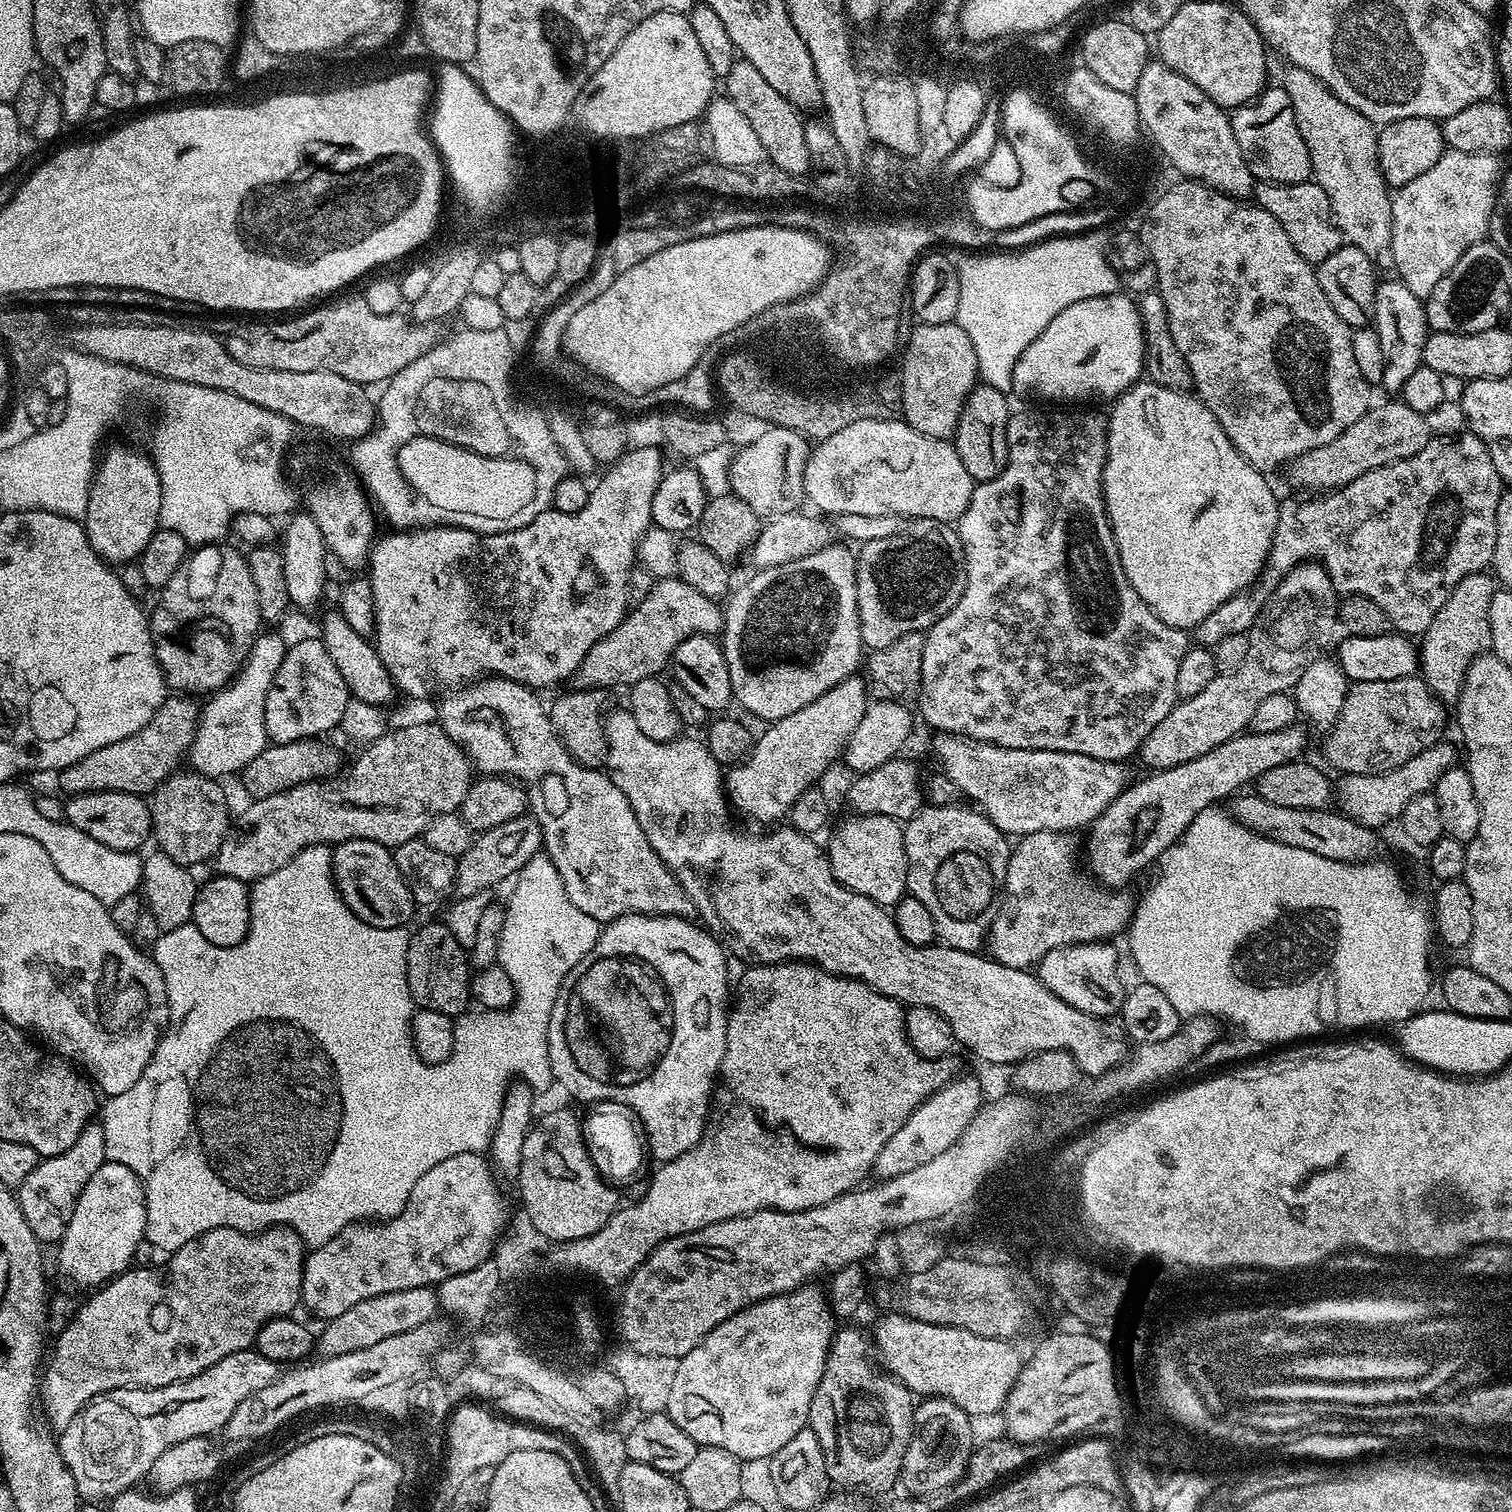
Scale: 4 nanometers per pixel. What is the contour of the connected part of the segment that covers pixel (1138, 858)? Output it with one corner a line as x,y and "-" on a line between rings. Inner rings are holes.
1299,723
1288,728
1274,730
1274,734
1258,734
1251,730
1222,742
1222,746
1214,746
1210,754
1202,754
1202,758
1194,758
1190,762
1182,762
1173,768
1162,768
1148,774
1145,780
1129,783
1114,802
1106,806
1106,810
1087,829
1088,835
1088,868
1097,881
1132,880
1139,874
1140,868
1147,864
1155,865
1163,852
1167,852
1198,818
1202,810
1219,805
1237,795
1241,790
1251,785
1266,774
1266,770
1274,770
1274,766
1291,764
1293,760
1301,759
1305,754
1304,747
1308,744
1308,736
1300,729

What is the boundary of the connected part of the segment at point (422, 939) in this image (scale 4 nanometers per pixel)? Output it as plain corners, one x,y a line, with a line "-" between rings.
432,922
413,931
407,950
407,984
412,1001
419,1009
440,1012
451,1018
463,1015
472,1000
471,977
469,953
454,938
447,923

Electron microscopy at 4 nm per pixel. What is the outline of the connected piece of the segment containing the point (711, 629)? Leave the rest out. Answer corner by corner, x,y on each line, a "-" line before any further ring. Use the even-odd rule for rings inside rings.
679,578
657,579
655,586
646,594
646,598
639,601
625,615
624,621
610,634
603,636
595,646
586,654
586,658
578,666
574,677
575,687
583,690
594,688
597,690
609,690
615,684
631,686
642,682
642,678
651,676
659,677
660,671
669,667
674,650
686,638
691,636
716,636
724,626
724,609
715,600
711,600
706,594
698,594
694,586
690,586

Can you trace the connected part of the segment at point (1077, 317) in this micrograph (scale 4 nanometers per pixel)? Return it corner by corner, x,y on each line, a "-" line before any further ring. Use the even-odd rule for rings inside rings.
1118,291
1109,296
1086,298
1082,302
1074,302
1070,306
1066,306
1066,310
1062,310
1062,314
1058,314
1058,318
1054,318
1054,322
1050,322
1050,326
1046,326
1046,330
1042,330
1042,334
1038,334
1038,338
1034,338
1034,342
1030,342
1030,346
1026,346
1026,350
1022,350
1022,354
1014,366
1012,392
1020,396
1033,396
1036,400
1065,400
1068,403
1065,405
1068,406
1075,405
1072,404
1075,400
1096,400
1099,396
1105,396
1108,402
1112,402
1115,401
1117,396
1128,391
1133,384
1141,379
1145,368
1144,331
1142,330
1142,322
1140,321
1140,309
1137,301
1131,295
1125,294
1123,291

